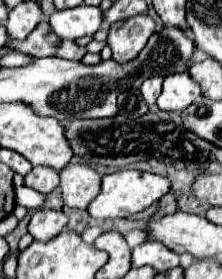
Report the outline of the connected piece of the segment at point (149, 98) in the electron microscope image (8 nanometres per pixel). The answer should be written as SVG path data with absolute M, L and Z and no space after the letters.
M149 77L143 85L141 85L141 95L145 99L145 103L149 105L149 109L155 107L155 101L161 93L161 83L163 83L163 77Z

